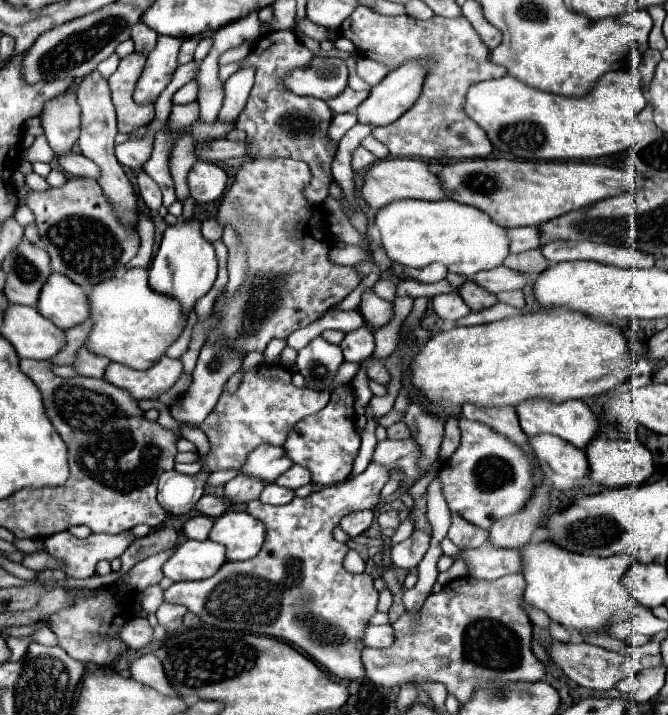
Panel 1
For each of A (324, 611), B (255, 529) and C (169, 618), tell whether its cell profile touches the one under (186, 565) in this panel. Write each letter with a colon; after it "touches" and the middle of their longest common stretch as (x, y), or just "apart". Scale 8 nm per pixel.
A: touches (201, 579)
B: touches (221, 544)
C: apart

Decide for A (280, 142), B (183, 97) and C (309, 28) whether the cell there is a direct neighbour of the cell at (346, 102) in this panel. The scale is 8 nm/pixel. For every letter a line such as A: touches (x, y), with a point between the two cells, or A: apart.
A: touches (329, 107)
B: apart
C: apart

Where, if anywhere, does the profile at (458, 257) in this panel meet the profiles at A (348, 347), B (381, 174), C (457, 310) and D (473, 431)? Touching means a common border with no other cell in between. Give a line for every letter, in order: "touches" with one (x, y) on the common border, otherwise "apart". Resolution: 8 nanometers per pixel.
A: apart
B: touches (409, 198)
C: apart
D: apart

